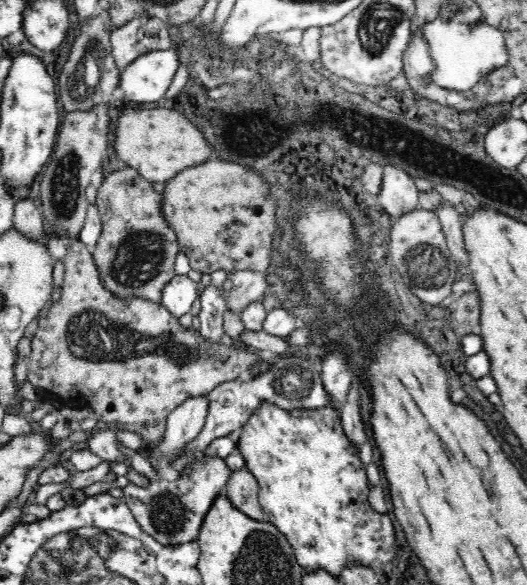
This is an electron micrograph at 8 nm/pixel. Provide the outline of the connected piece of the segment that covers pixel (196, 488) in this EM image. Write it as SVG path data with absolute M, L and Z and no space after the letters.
M199 454L180 472L176 481L152 481L147 489L128 483L122 488L123 499L144 532L163 546L182 546L197 540L206 513L212 508L214 500L224 493L230 475L224 458L205 458Z

